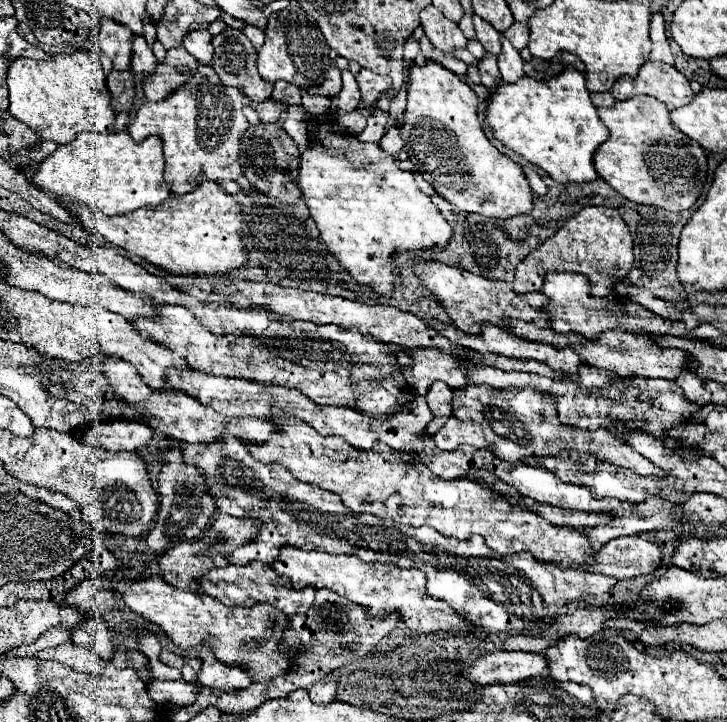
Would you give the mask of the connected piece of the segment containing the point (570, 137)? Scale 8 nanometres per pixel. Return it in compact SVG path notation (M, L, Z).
M567 68L563 74L547 82L537 82L527 76L523 76L517 84L501 82L487 100L487 124L489 130L493 132L493 138L503 142L509 150L521 154L527 162L545 170L559 184L567 182L581 184L599 178L593 166L593 154L609 138L609 130L601 122L595 106L591 104L591 94L585 86L585 76L575 68Z

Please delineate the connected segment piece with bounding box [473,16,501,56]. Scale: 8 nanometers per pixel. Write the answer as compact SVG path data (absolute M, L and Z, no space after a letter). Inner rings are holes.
M473 16L473 24L475 24L475 32L477 32L477 40L483 44L483 48L495 56L499 56L501 52L501 42L499 42L499 32L495 28L491 28L491 24L487 24L483 18Z

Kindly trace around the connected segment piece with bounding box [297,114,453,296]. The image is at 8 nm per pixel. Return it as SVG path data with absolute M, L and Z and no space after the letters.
M331 114L313 118L309 124L311 146L301 152L301 166L297 170L297 182L303 190L303 198L309 206L311 218L315 220L323 242L337 262L359 282L367 284L377 296L391 294L399 284L399 274L393 266L393 254L417 252L417 250L443 250L453 236L451 226L431 202L427 194L417 186L415 176L399 168L398 163L385 154L379 144L359 142L355 136L329 132Z

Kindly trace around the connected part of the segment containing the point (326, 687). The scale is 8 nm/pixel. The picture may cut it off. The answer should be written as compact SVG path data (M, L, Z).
M321 680L311 686L309 696L315 704L329 704L335 698L337 692L337 682L335 680Z

